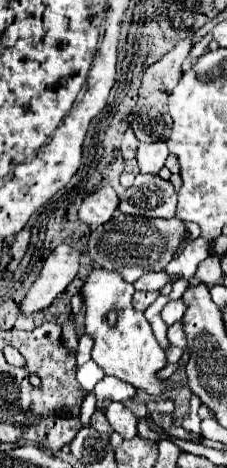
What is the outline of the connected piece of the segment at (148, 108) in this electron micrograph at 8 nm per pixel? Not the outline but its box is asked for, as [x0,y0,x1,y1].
[129,36,191,142]

